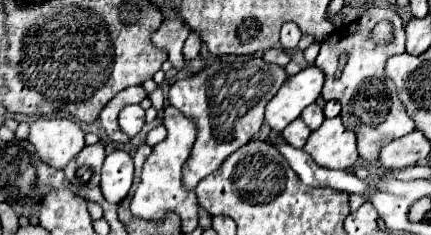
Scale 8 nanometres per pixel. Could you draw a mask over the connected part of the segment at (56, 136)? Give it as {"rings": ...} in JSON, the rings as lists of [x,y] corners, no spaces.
{"rings":[[[38,118],[30,124],[28,140],[34,144],[36,152],[40,154],[42,162],[48,162],[54,168],[64,168],[76,154],[84,148],[84,132],[80,126],[70,118]]]}

